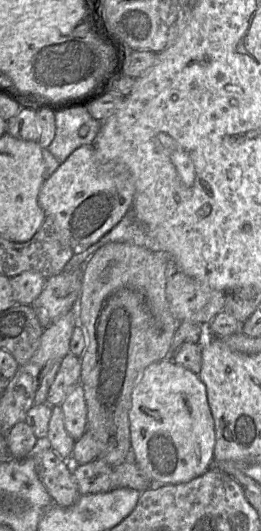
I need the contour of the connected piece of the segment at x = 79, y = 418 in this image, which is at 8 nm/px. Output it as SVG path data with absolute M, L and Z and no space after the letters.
M80 383L68 391L60 407L66 431L74 440L79 440L87 430L87 406Z

